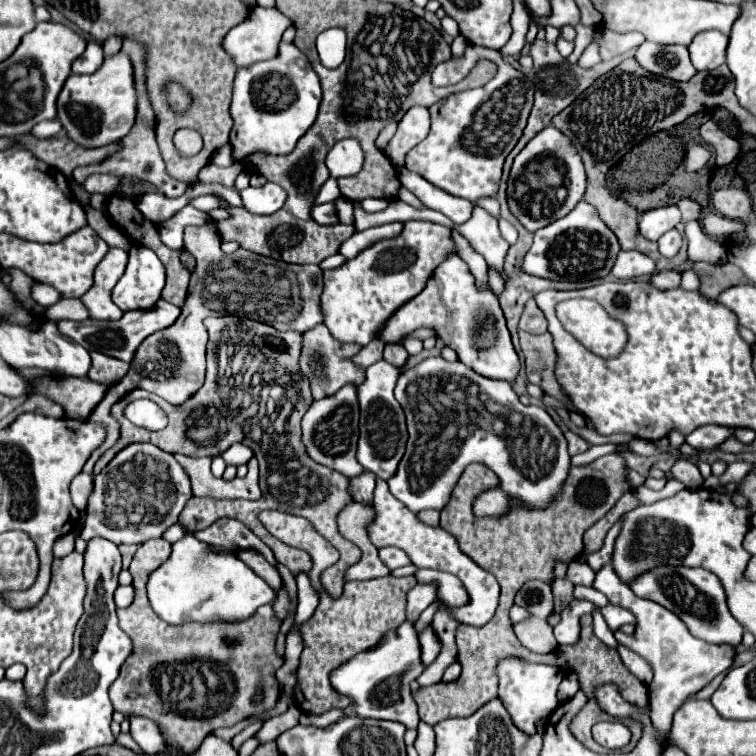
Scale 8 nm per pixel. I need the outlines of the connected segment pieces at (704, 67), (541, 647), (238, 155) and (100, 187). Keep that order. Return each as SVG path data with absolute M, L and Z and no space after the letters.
M704 31L690 43L690 59L698 71L712 71L726 61L728 37L720 31Z
M530 615L526 621L514 625L514 633L520 643L534 653L552 653L558 647L548 625L548 615Z
M282 41L274 59L238 69L230 105L230 115L234 119L230 133L234 161L240 161L254 151L272 155L290 153L298 139L316 121L320 101L320 79L314 73L308 57L294 43Z
M92 174L86 179L86 183L84 183L86 191L100 193L105 196L112 195L118 185L117 177L108 174Z

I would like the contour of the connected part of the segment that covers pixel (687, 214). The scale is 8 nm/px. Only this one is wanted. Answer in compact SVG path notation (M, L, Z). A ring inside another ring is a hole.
M688 198L680 200L678 202L678 208L682 216L680 227L684 227L688 221L696 221L700 217L700 211L702 211L702 207L698 203Z

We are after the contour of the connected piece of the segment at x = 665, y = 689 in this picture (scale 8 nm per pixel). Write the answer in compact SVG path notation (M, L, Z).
M608 563L596 573L594 589L604 593L612 605L618 605L622 609L628 609L636 617L636 627L632 635L626 635L621 630L616 631L614 636L617 641L642 655L654 669L654 681L648 685L650 691L650 705L652 705L652 723L654 727L664 735L670 731L672 715L674 711L690 697L694 691L704 689L716 675L732 667L734 661L734 647L728 645L710 645L700 639L696 639L688 627L668 609L662 605L636 597L628 585L616 575L614 567Z

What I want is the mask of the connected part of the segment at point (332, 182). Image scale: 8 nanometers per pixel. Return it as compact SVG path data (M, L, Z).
M328 179L322 185L322 189L320 189L318 197L316 197L316 203L330 203L330 201L336 201L340 197L342 197L342 193L340 193L340 187L338 187L336 179Z

